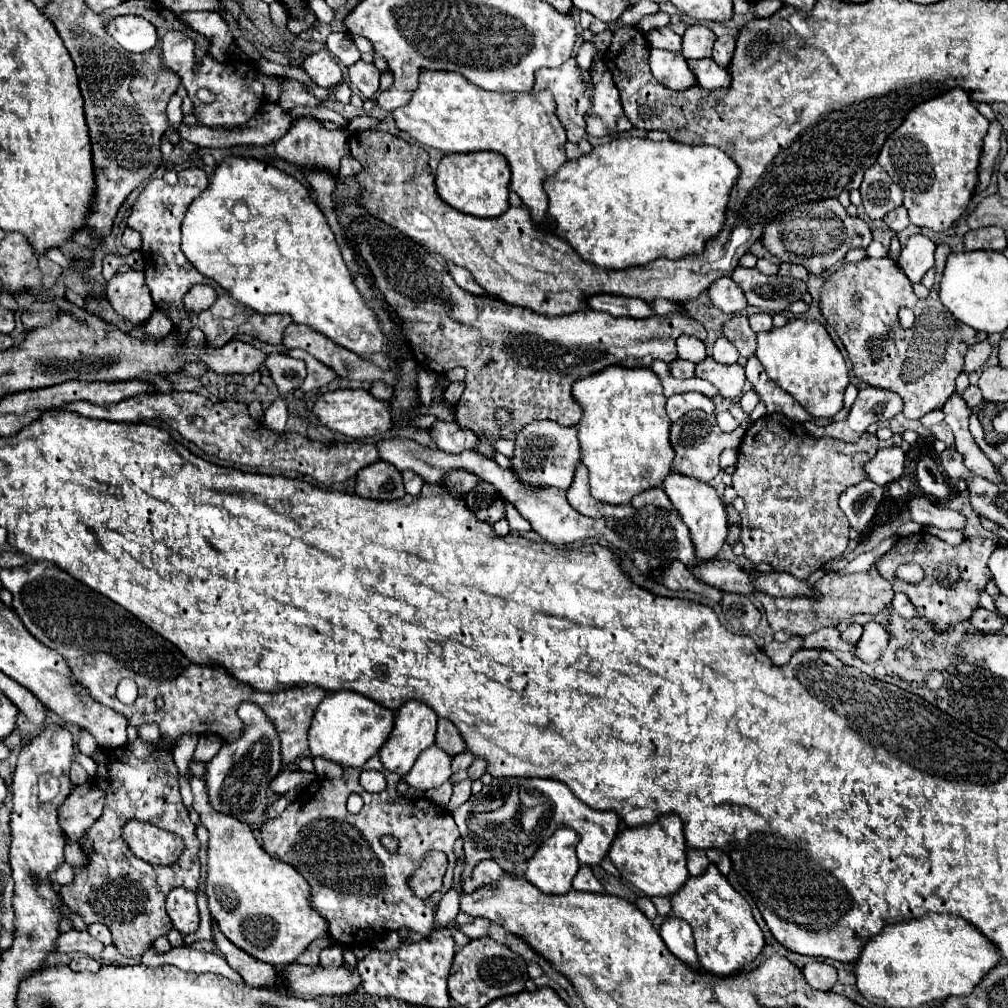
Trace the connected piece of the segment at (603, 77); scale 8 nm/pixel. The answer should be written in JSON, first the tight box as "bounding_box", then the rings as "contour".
{"bounding_box":[585,60,633,138],"contour":[[[597,60],[593,62],[589,72],[595,84],[595,92],[593,92],[593,108],[587,112],[587,118],[585,118],[587,134],[603,138],[609,134],[631,130],[633,124],[623,114],[619,92],[607,66],[601,60]]]}

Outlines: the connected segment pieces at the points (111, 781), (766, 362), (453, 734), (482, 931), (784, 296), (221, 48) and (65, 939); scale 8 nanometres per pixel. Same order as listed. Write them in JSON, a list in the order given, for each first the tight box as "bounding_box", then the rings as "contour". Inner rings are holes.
[{"bounding_box":[61,738,199,956],"contour":[[[139,738],[133,744],[125,744],[111,750],[97,750],[93,754],[97,764],[95,784],[105,790],[105,810],[101,818],[89,828],[83,852],[89,864],[75,868],[75,880],[69,886],[61,886],[61,898],[69,910],[81,914],[85,924],[101,922],[113,934],[113,944],[125,956],[141,956],[153,948],[157,936],[167,934],[173,926],[165,912],[165,896],[181,886],[195,890],[199,884],[199,840],[195,824],[189,820],[189,812],[183,806],[177,782],[177,766],[173,756],[165,750],[153,752],[153,746],[143,744]],[[129,820],[145,820],[163,830],[179,834],[185,850],[181,860],[173,866],[149,866],[143,860],[135,860],[131,850],[121,840],[121,826]]]},{"bounding_box":[755,318,849,418],"contour":[[[793,318],[783,328],[757,334],[755,356],[761,360],[767,376],[789,392],[811,416],[827,418],[843,408],[843,392],[849,386],[849,370],[843,354],[819,322]]]},{"bounding_box":[435,718,465,756],"contour":[[[439,718],[439,726],[437,726],[437,736],[435,736],[435,744],[445,750],[449,756],[455,756],[459,752],[465,750],[465,742],[459,734],[459,730],[455,728],[453,722]]]},{"bounding_box":[461,918,491,938],"contour":[[[475,918],[473,924],[461,928],[461,932],[465,932],[469,938],[483,938],[489,934],[489,928],[491,928],[491,922],[485,920],[485,918]]]},{"bounding_box":[731,266,809,312],"contour":[[[737,266],[731,278],[743,288],[747,302],[765,312],[783,312],[809,294],[807,282],[781,274],[765,276],[757,268]]]},{"bounding_box":[179,12,233,60],"contour":[[[185,12],[179,16],[189,28],[197,30],[205,38],[209,38],[209,54],[217,60],[227,58],[227,50],[233,44],[233,32],[227,20],[217,12]]]},{"bounding_box":[57,930,105,958],"contour":[[[77,930],[61,934],[57,940],[57,952],[83,952],[87,956],[99,958],[103,948],[105,946],[101,946],[101,942],[93,940],[87,932],[77,932]]]}]

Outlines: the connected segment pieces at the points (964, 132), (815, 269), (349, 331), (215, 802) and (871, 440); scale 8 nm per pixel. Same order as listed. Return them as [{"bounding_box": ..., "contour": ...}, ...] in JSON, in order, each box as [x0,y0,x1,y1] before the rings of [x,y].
[{"bounding_box":[877,88,989,232],"contour":[[[955,88],[943,96],[937,96],[913,108],[905,122],[887,138],[877,162],[893,178],[893,182],[901,186],[905,194],[903,206],[909,212],[911,224],[943,232],[949,230],[963,216],[979,182],[979,156],[983,150],[987,126],[989,120],[977,112],[975,104],[969,100],[969,94],[965,90]]]},{"bounding_box":[763,198,873,274],"contour":[[[837,198],[815,200],[795,206],[779,220],[771,222],[765,228],[763,244],[783,262],[801,264],[809,270],[809,274],[821,274],[841,262],[849,250],[867,248],[873,240],[871,228],[861,218],[851,218]]]},{"bounding_box":[181,156,385,356],"contour":[[[227,156],[215,170],[209,188],[191,202],[181,230],[183,252],[189,262],[205,278],[219,282],[235,300],[245,302],[245,306],[261,314],[287,314],[295,324],[307,324],[359,356],[385,350],[379,320],[353,286],[351,272],[341,258],[327,218],[313,202],[309,188],[293,176],[253,158]]]},{"bounding_box":[207,702,283,824],"contour":[[[243,702],[239,706],[239,718],[245,724],[241,738],[231,744],[223,744],[219,754],[207,762],[207,794],[211,798],[211,806],[217,812],[229,814],[241,822],[263,824],[265,820],[261,820],[261,812],[265,810],[269,782],[283,768],[281,742],[273,722],[255,702]]]},{"bounding_box":[733,414,879,578],"contour":[[[765,414],[751,422],[741,440],[733,472],[733,488],[745,502],[745,510],[741,512],[741,542],[745,546],[745,558],[753,564],[767,562],[773,570],[807,578],[827,560],[841,556],[849,544],[849,520],[841,512],[837,498],[847,486],[865,480],[865,462],[869,462],[877,450],[879,438],[869,432],[865,432],[857,442],[847,444],[831,436],[815,438],[805,432],[803,424],[787,418],[785,414]]]}]

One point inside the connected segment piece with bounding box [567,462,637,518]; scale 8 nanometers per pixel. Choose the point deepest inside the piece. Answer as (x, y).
(578, 495)

